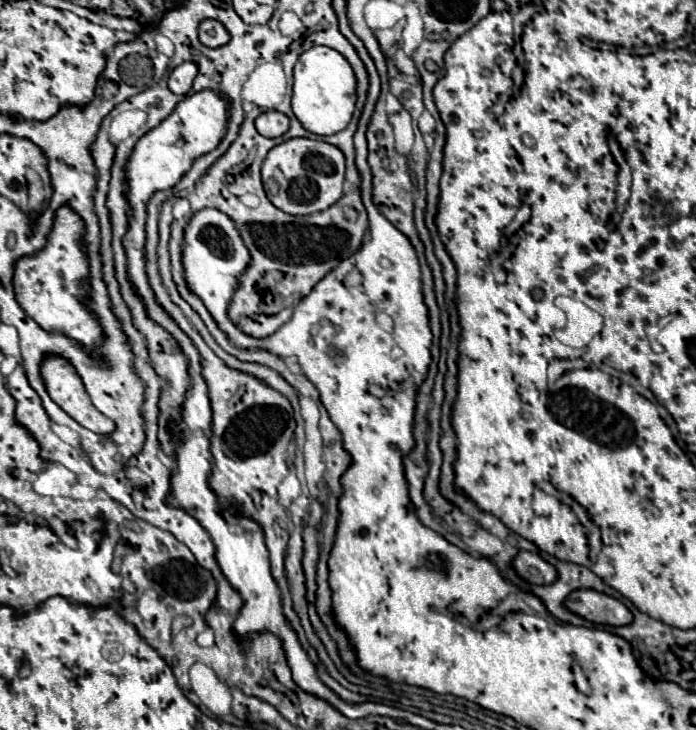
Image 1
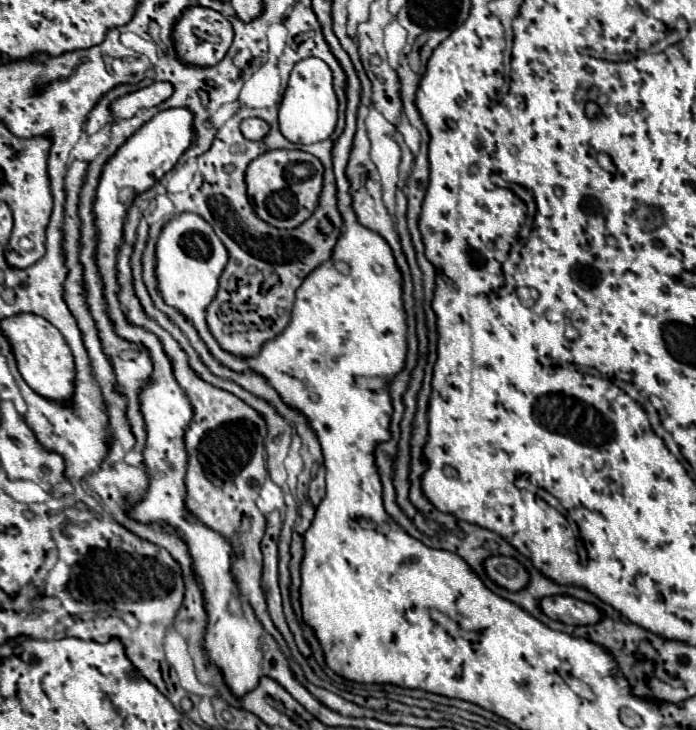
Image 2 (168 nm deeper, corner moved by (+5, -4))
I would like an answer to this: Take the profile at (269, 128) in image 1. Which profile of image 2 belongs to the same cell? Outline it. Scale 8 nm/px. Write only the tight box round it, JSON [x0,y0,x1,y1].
[240,119,270,141]

